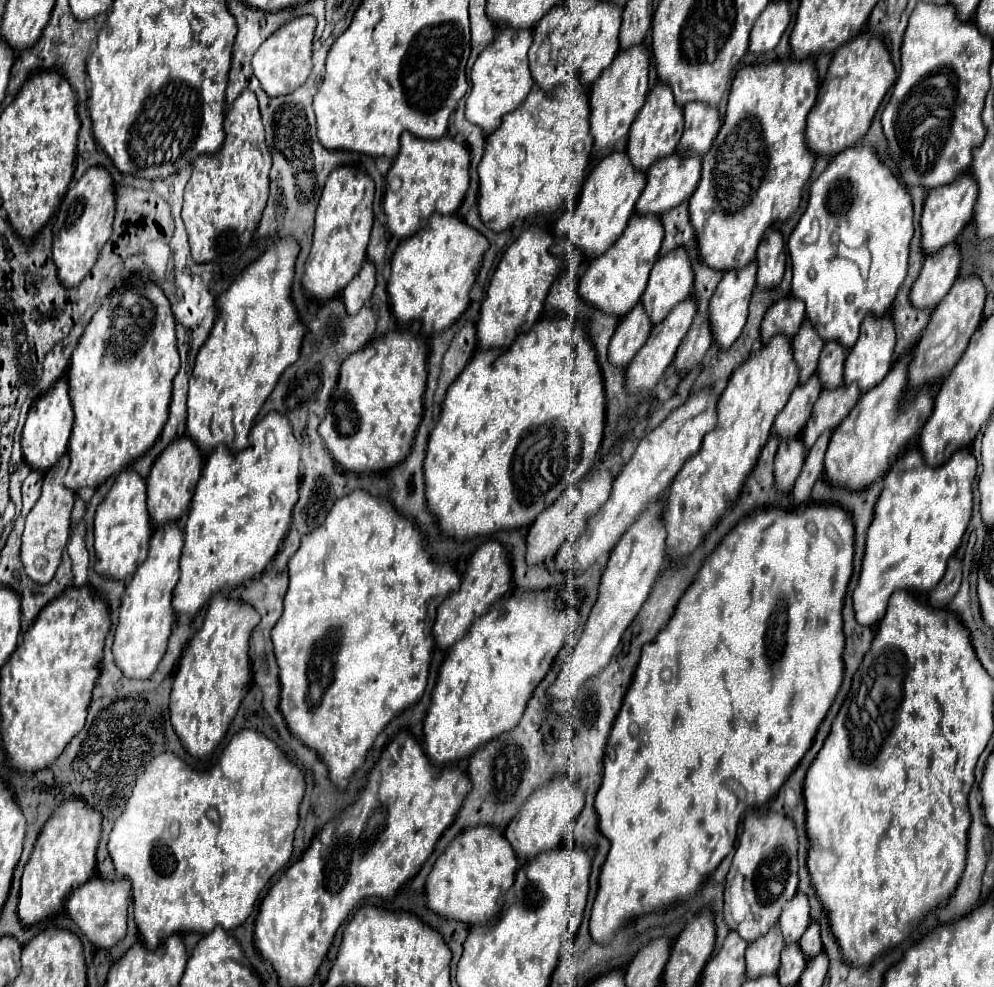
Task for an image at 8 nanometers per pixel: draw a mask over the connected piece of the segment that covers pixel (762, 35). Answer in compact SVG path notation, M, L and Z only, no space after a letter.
M771 1L751 29L749 53L753 53L753 55L771 53L777 47L783 31L787 29L789 19L791 19L789 5Z

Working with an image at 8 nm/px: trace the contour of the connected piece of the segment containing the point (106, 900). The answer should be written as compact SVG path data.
M93 877L71 893L67 901L67 913L97 949L111 949L127 933L129 893L131 893L131 883L127 879L105 881L105 879Z

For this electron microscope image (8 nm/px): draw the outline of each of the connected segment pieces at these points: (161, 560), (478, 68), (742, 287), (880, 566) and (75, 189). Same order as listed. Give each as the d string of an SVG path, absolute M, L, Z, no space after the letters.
M177 523L157 527L149 543L147 559L139 565L133 579L125 587L119 607L119 623L115 629L113 655L115 665L129 679L149 679L155 673L161 657L165 655L167 639L171 635L171 625L175 619L171 607L171 593L179 579L181 549L183 549L183 531L179 529Z
M503 27L497 31L493 43L489 43L481 55L477 57L473 69L471 69L471 89L467 93L467 119L481 127L487 135L495 131L503 115L511 113L515 107L523 103L523 99L533 89L533 77L527 65L527 51L533 43L533 35L529 29L513 29Z
M749 263L743 271L727 271L723 281L717 285L711 301L709 301L709 323L713 329L713 341L719 349L729 349L739 337L745 321L747 321L747 305L751 301L751 293L755 287L757 263Z
M959 449L939 467L927 467L919 451L911 451L893 463L875 505L863 569L853 591L853 609L859 625L875 627L885 615L893 591L931 591L941 581L947 559L959 547L971 519L975 473L977 461L969 449Z
M91 167L77 183L69 187L57 211L57 223L53 225L53 261L57 265L57 277L65 287L77 287L93 269L99 251L111 237L113 217L115 193L111 175L103 167Z

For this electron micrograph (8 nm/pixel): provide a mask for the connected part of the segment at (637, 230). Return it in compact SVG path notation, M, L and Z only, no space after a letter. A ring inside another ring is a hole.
M633 215L627 229L615 241L615 245L607 249L599 259L593 259L589 263L589 269L585 271L579 283L579 295L587 303L609 315L625 317L627 311L631 311L631 307L635 307L635 303L641 301L649 271L657 261L661 241L663 241L663 225L659 223L659 217Z

